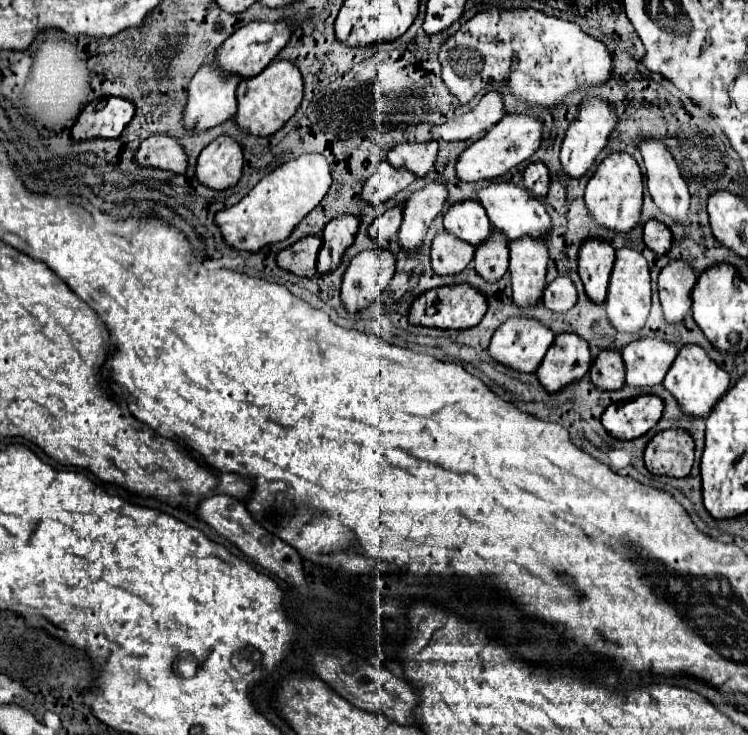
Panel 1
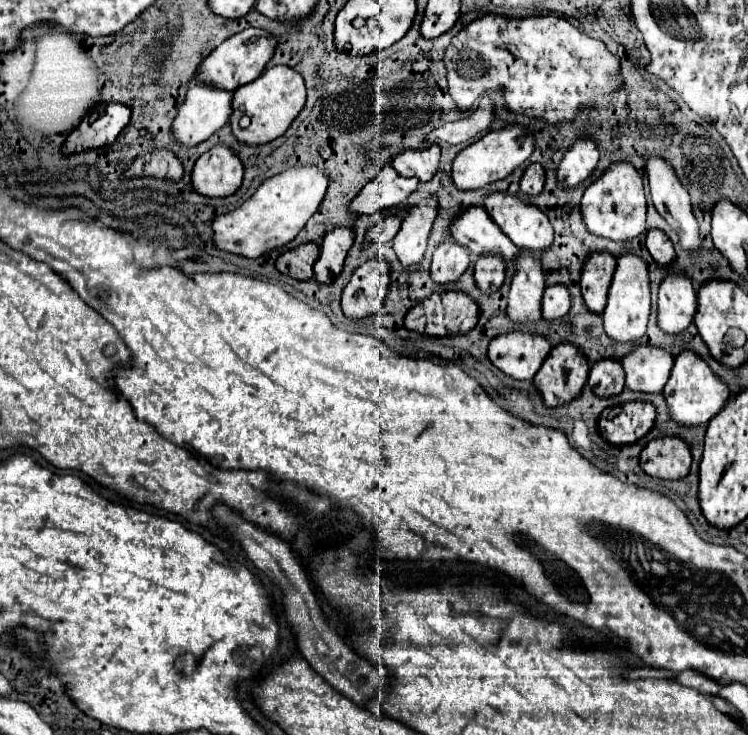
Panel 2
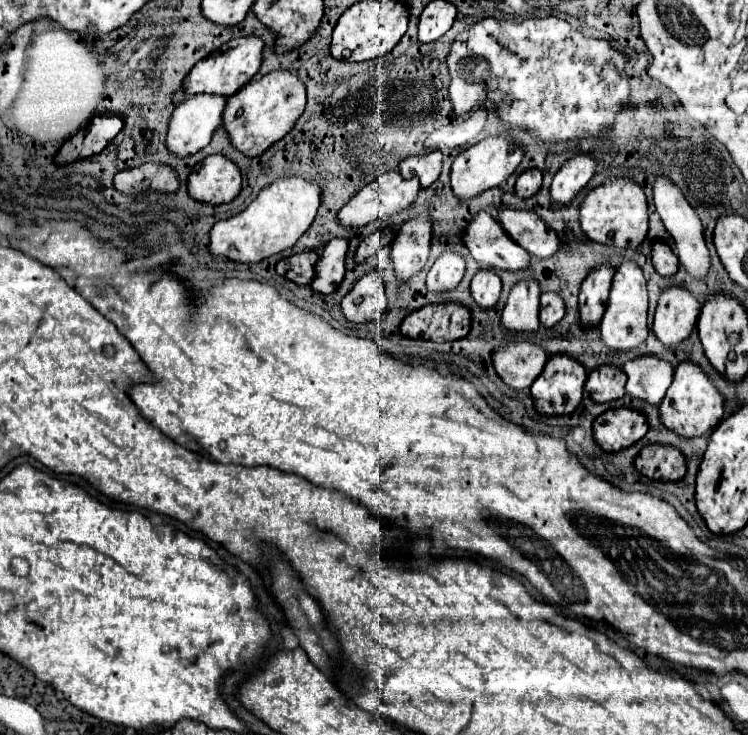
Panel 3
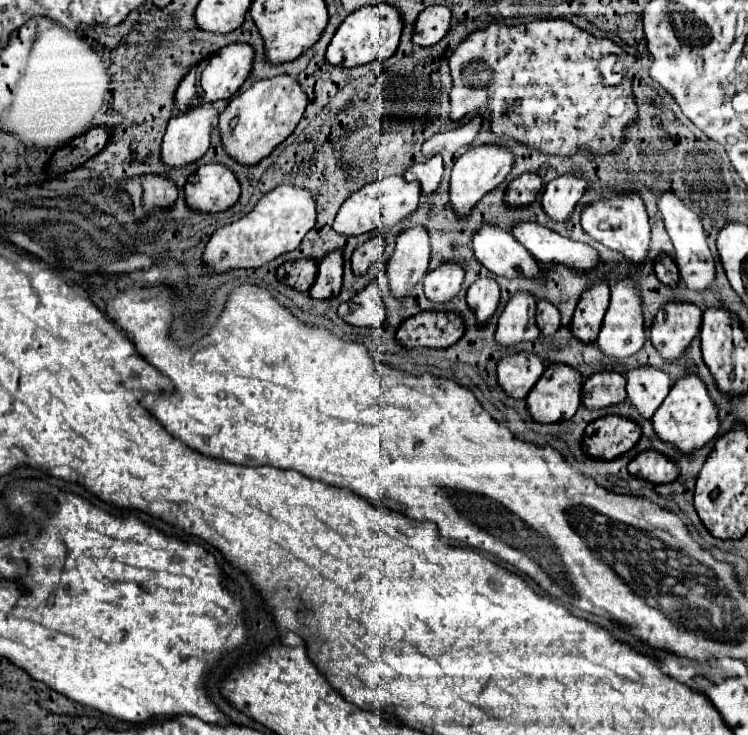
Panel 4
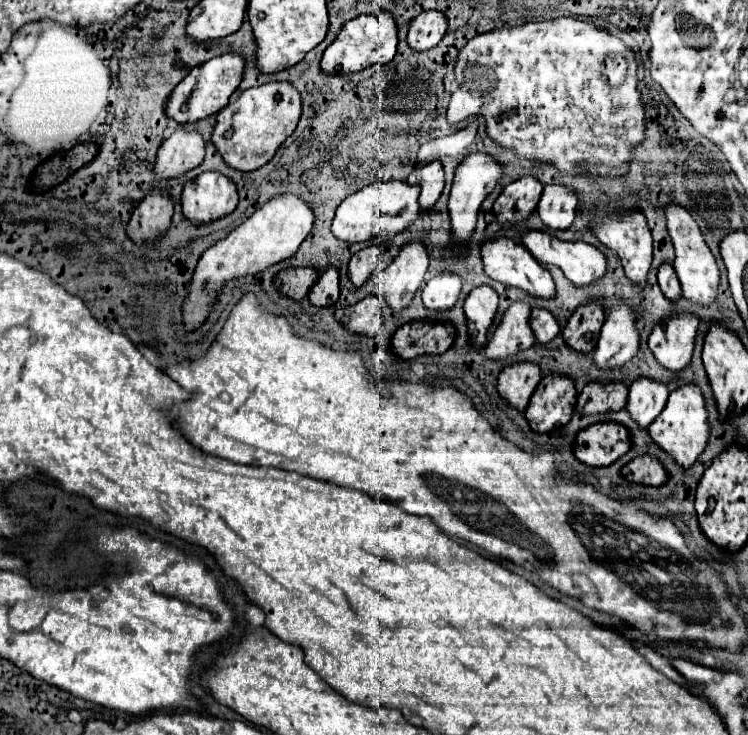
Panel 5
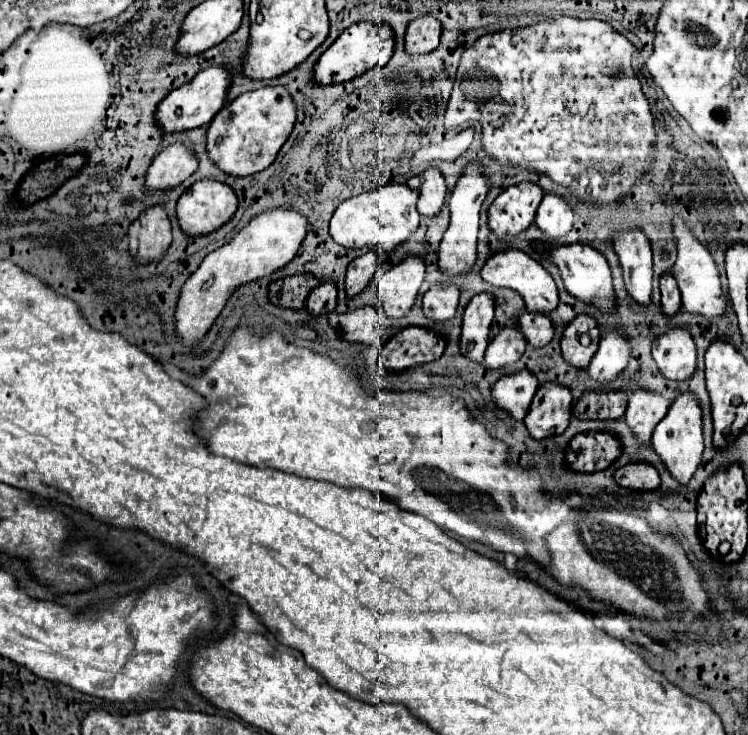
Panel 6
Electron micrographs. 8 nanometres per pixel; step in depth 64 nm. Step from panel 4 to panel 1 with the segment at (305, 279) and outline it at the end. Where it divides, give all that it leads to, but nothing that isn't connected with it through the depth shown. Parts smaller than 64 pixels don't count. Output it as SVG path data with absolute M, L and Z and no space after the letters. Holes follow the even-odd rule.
M312 234L304 236L300 242L280 250L280 254L276 256L278 266L288 272L294 272L298 276L314 276L320 246L322 246L320 238L316 238Z

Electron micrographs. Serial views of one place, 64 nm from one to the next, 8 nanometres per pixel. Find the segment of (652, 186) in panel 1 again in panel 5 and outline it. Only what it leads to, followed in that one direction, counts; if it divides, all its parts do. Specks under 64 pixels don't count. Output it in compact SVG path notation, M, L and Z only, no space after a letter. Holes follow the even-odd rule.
M670 202L664 206L666 208L666 226L668 226L668 234L674 242L676 248L676 258L674 258L674 270L678 274L678 280L682 284L682 296L694 304L712 304L718 298L718 266L716 266L716 258L710 252L710 248L706 246L700 226L696 224L696 220L692 218L692 214L688 214L688 210L684 210L680 204Z

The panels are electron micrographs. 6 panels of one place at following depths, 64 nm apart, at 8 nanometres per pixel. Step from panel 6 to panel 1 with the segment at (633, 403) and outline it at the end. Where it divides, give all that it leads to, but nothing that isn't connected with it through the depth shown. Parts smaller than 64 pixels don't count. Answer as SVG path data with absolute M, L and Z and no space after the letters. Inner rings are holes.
M644 336L624 346L622 358L626 364L626 386L652 388L660 384L678 350L678 346L658 336Z

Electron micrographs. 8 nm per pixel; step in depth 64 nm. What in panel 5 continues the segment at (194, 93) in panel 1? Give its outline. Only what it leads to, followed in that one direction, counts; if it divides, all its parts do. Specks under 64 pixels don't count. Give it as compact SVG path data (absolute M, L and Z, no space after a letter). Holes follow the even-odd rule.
M200 122L176 124L174 132L162 142L154 170L162 178L182 176L196 168L206 154L206 140L200 134Z

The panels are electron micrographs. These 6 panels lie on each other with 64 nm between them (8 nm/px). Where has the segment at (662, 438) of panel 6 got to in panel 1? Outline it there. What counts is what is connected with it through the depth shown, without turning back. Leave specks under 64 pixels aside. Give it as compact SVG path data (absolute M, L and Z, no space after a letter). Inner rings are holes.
M684 344L664 378L664 386L678 400L678 404L684 408L684 412L690 412L694 416L708 416L712 406L728 390L730 374L722 366L718 366L714 360L710 360L702 346Z

